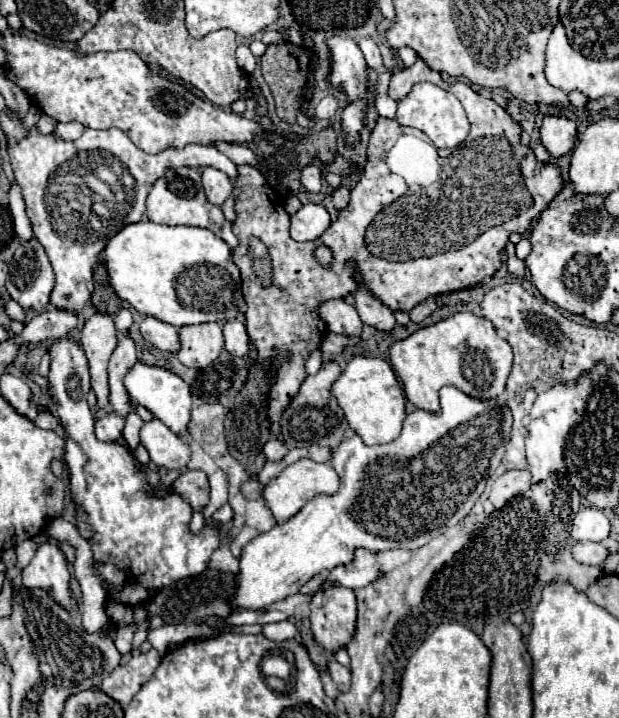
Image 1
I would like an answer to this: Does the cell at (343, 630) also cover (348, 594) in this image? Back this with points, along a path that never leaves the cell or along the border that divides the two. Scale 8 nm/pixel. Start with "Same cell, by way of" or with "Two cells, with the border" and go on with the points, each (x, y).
Same cell, by way of (348, 614)

